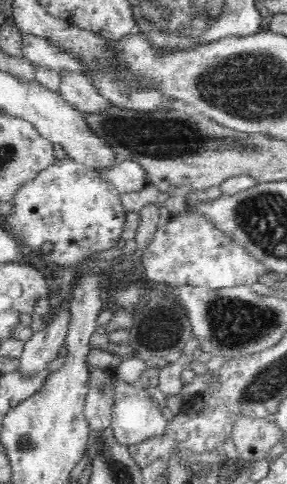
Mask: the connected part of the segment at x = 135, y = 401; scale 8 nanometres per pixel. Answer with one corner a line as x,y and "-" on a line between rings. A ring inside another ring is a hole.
117,381
111,424
120,444
131,447
152,436
163,435
168,430
169,421
146,388
134,388

